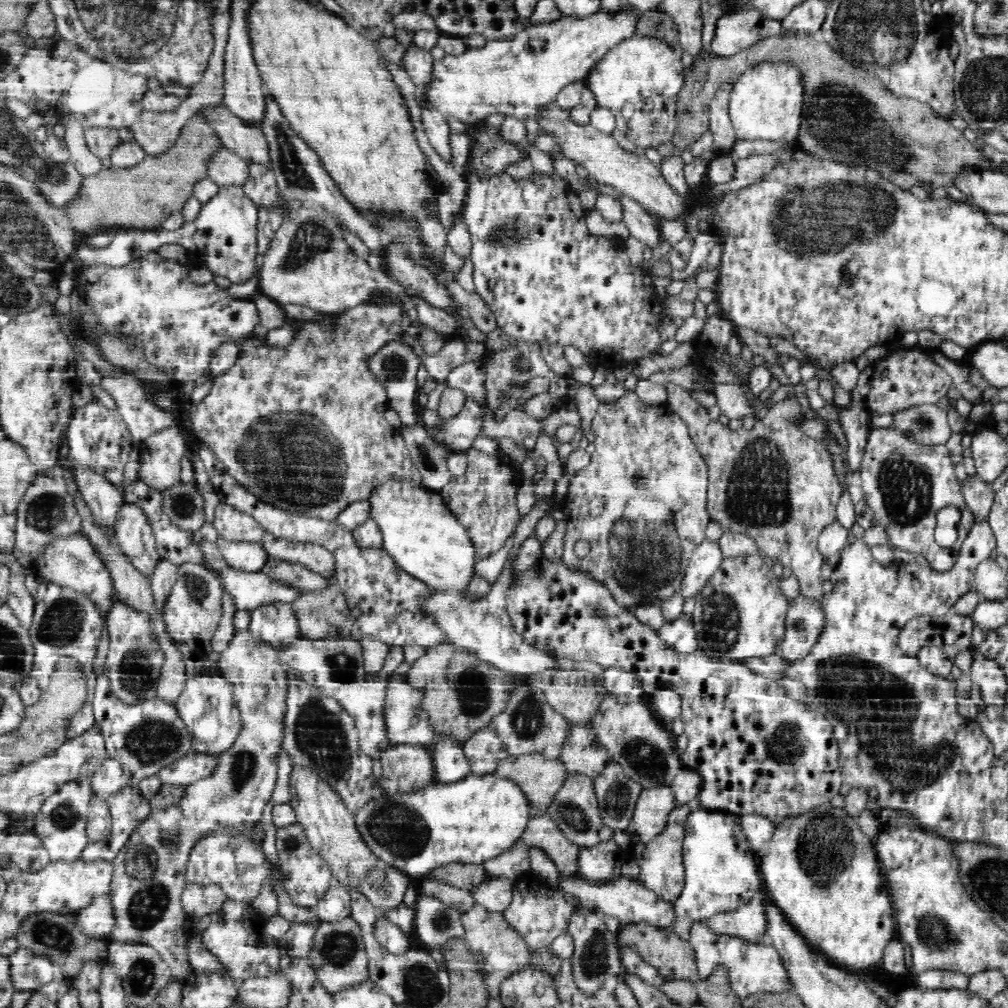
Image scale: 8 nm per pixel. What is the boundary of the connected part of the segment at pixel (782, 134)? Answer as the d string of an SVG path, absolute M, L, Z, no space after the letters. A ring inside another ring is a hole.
M760 64L731 86L728 114L739 139L795 143L800 130L803 88L796 69L786 64Z

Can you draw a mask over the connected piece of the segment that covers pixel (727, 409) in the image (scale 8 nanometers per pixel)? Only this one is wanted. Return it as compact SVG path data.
M718 383L715 386L715 396L717 405L721 413L729 418L736 419L751 419L757 407L746 399L742 387L730 383Z

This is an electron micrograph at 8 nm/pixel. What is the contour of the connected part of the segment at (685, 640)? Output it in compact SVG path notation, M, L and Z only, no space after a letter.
M686 614L662 625L662 628L656 631L656 637L664 643L664 647L678 654L690 654L697 650L692 619Z

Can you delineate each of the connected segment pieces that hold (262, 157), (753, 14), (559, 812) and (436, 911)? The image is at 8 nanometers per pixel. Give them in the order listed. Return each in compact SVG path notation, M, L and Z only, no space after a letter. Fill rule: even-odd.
M218 108L214 110L214 123L226 149L252 165L262 165L273 170L270 145L260 120L249 122L225 112L224 108Z
M758 10L734 11L716 20L710 47L715 54L734 54L756 44L760 38L781 33L780 21L764 16Z
M567 773L552 800L546 806L546 815L560 829L564 836L579 847L594 846L604 840L610 839L612 829L601 819L600 807L595 795L593 778L582 773Z
M418 895L416 914L416 932L418 938L428 946L442 946L450 938L464 935L461 914L444 907L434 898Z

